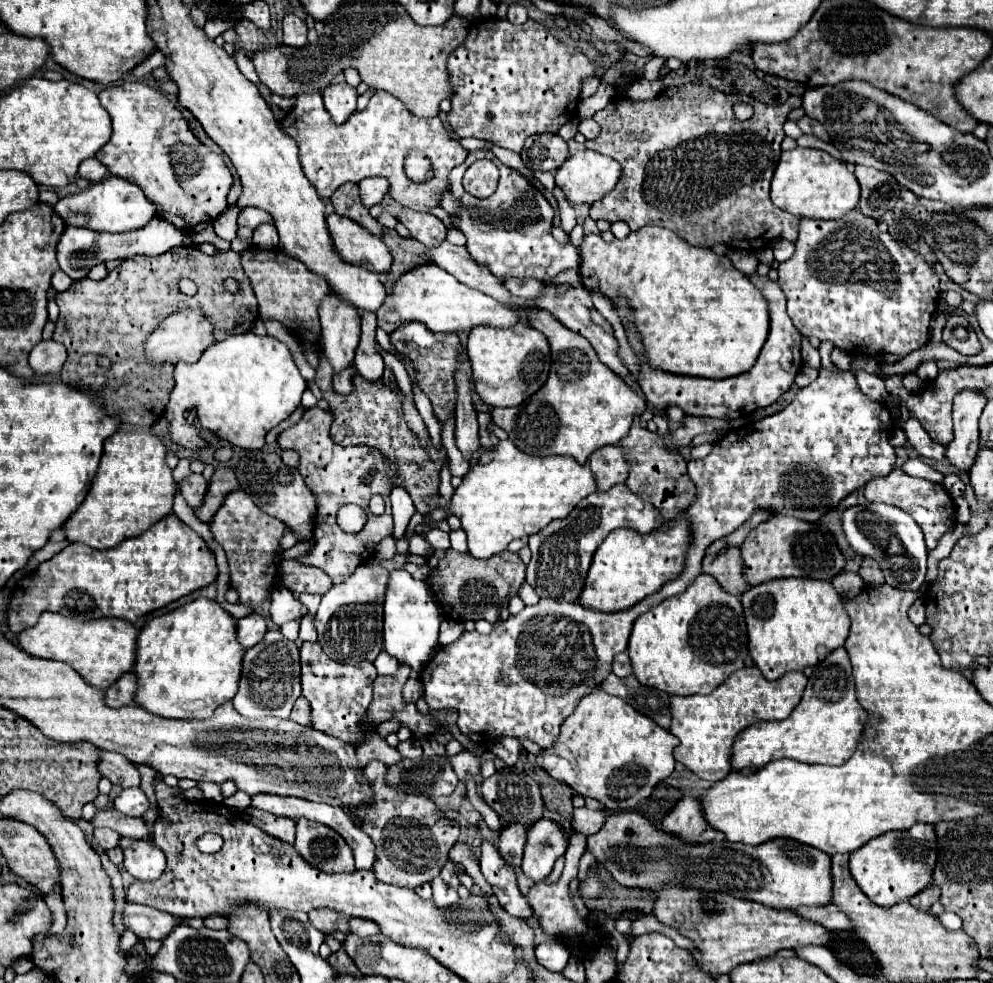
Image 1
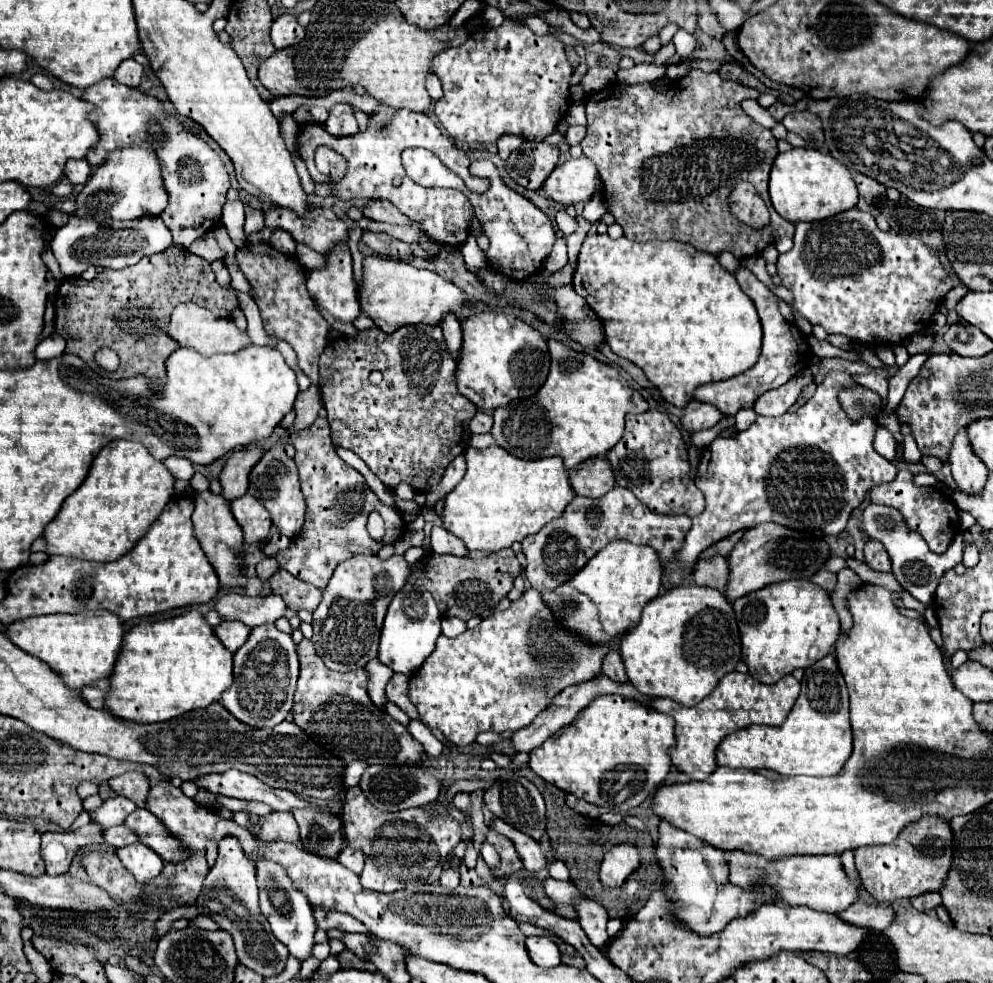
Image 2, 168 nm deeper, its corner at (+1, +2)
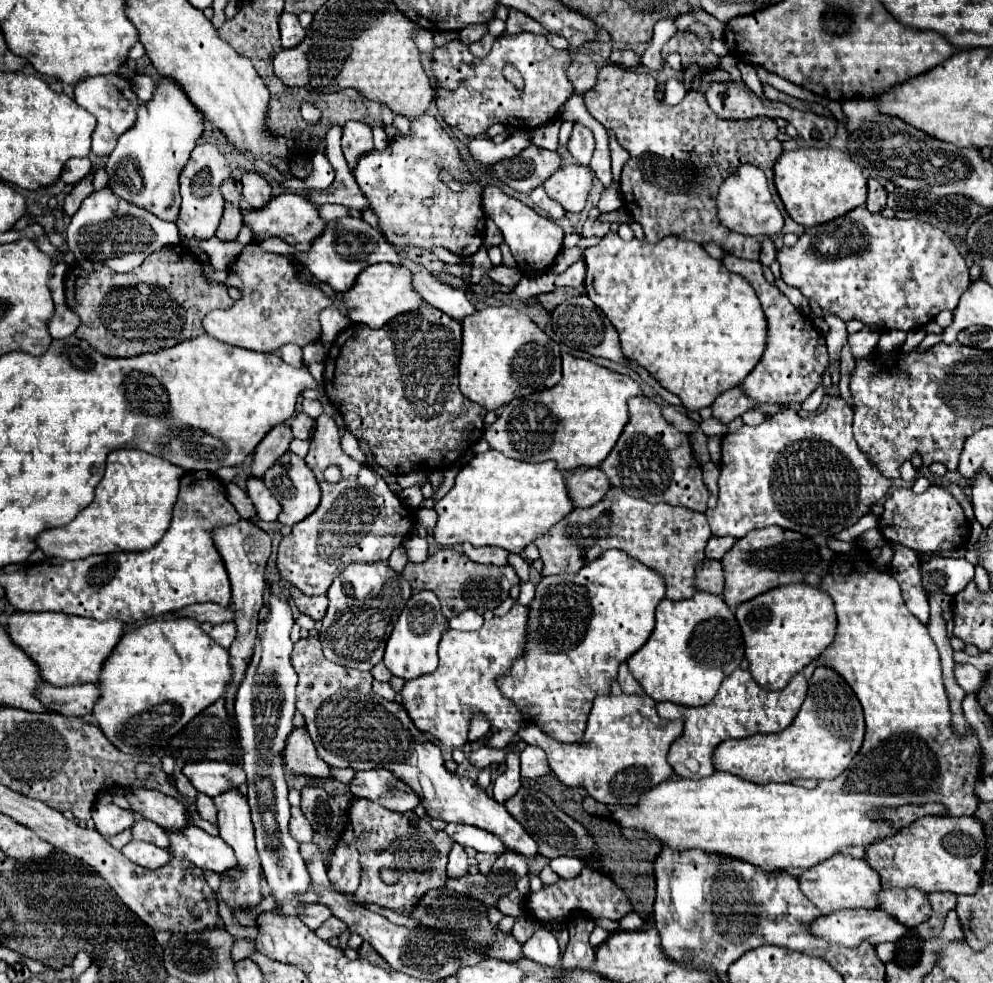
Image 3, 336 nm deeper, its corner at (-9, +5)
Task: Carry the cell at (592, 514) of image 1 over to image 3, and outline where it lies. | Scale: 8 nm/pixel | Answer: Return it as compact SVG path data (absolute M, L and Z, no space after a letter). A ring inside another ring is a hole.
M612 487L600 503L588 509L574 509L560 519L560 523L552 525L546 533L534 539L534 545L544 561L542 575L576 573L604 551L620 549L664 577L666 597L680 601L696 593L694 567L696 563L704 561L704 547L710 535L710 525L704 513L664 503L652 505L644 499L624 495Z

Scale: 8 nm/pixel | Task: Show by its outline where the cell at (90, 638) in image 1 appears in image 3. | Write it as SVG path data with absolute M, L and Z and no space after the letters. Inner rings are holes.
M14 611L8 617L8 635L38 665L40 677L54 687L68 687L78 683L96 683L104 659L112 653L122 637L122 623L118 619L94 621L66 613L22 613Z

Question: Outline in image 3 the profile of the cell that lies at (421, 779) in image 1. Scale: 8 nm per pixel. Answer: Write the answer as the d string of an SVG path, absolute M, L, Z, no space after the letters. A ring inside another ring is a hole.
M384 769L356 771L352 785L348 787L354 797L370 799L390 811L412 811L420 803L410 787L404 787L404 783Z

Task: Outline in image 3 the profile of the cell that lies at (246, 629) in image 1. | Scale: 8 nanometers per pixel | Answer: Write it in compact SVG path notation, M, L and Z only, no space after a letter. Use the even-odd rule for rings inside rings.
M220 623L220 625L214 625L212 631L208 633L210 639L214 639L220 647L230 647L232 641L236 639L236 625L234 623Z

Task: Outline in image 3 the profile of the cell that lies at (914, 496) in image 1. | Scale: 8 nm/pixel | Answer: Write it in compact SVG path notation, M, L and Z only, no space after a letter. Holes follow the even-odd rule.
M930 485L922 495L916 495L912 489L894 489L892 497L888 497L884 503L878 529L886 541L910 547L918 553L958 549L970 539L970 525L962 505L956 497L938 485Z

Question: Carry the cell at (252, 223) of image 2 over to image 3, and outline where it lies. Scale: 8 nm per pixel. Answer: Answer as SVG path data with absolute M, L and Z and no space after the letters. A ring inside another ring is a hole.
M244 173L240 183L244 187L244 199L250 203L250 207L260 209L260 207L264 207L272 199L272 189L270 189L268 181L262 175L258 175L258 173Z

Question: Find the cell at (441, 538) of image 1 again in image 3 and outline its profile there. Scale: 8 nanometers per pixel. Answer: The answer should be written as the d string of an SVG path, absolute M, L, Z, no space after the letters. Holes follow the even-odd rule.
M462 545L464 555L476 563L490 563L490 565L508 565L508 551L500 547L472 547Z

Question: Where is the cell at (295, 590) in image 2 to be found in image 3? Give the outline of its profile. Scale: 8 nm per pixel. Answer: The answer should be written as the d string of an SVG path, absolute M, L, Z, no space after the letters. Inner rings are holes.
M290 587L290 593L292 593L292 601L294 605L298 607L298 611L302 615L308 615L310 619L314 621L320 621L326 613L326 607L328 607L328 597L326 595L318 595L318 597L306 597L302 595L300 591L296 591L296 587Z

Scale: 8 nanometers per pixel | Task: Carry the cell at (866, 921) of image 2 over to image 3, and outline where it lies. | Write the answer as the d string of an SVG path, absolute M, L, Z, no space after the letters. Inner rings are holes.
M910 887L910 889L884 889L880 893L880 909L894 915L902 925L914 929L920 923L928 921L932 915L932 905L928 893Z

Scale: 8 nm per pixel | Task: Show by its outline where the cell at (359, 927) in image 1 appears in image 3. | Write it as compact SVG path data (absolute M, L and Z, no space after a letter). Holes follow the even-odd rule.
M312 903L312 905L304 905L300 909L298 917L304 921L304 925L308 925L312 931L316 931L330 917L330 911L322 903Z

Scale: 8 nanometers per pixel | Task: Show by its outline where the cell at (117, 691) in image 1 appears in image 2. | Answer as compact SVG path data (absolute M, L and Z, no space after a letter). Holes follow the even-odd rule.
M104 678L104 680L98 680L90 686L86 686L84 690L80 690L80 694L92 708L104 708L104 698L106 698L108 690L110 690L110 680Z

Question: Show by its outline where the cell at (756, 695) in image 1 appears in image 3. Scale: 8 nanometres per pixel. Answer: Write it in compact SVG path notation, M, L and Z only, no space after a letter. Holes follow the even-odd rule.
M736 669L732 675L728 675L722 681L716 697L708 705L702 705L702 707L682 707L682 705L674 705L670 701L656 703L656 711L658 711L658 715L662 719L676 719L676 717L680 717L684 721L684 733L670 745L668 763L672 765L674 773L684 777L684 779L698 780L712 775L714 773L712 751L722 741L726 741L726 739L744 739L744 737L752 737L756 733L780 733L780 731L784 731L794 721L794 717L798 715L798 709L800 709L800 705L804 703L804 697L806 697L806 689L808 689L808 681L806 681L806 677L802 673L792 677L792 681L782 691L766 691L766 689L756 685L756 681L752 679L752 675L748 671Z

